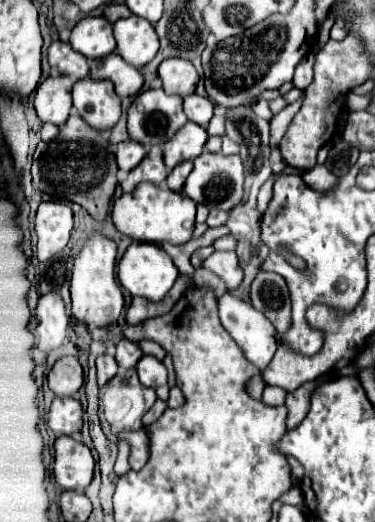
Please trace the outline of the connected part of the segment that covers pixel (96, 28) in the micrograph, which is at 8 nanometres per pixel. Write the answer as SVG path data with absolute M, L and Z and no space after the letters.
M84 18L70 32L70 46L84 54L86 58L102 58L116 50L116 40L112 36L112 24L100 18Z

